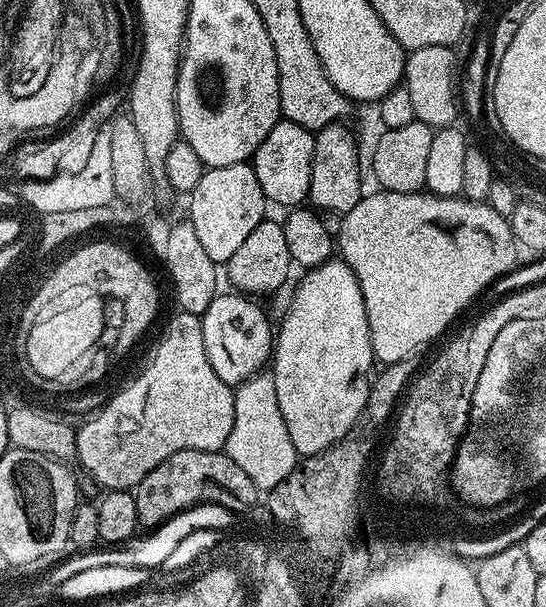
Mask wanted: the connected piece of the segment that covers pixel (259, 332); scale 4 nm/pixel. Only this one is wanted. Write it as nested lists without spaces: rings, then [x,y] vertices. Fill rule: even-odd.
[[[219,292],[209,304],[208,310],[202,314],[203,335],[205,336],[205,356],[209,356],[209,364],[213,364],[213,372],[221,376],[221,380],[229,387],[237,388],[241,383],[248,382],[254,374],[260,373],[272,361],[276,331],[273,322],[267,319],[267,314],[258,306],[254,297],[242,292]]]

